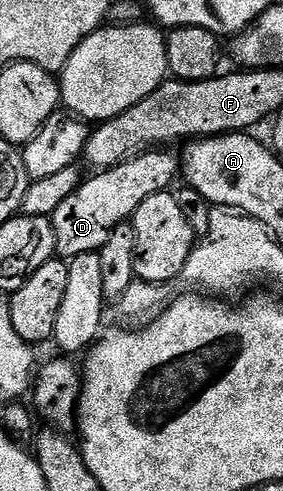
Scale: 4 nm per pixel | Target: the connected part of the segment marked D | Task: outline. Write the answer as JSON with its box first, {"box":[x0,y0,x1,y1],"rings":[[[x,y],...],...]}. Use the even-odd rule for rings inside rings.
{"box":[52,150,179,258],"rings":[[[150,150],[141,155],[131,158],[125,164],[114,168],[107,168],[93,174],[93,177],[82,179],[81,184],[70,196],[59,205],[52,216],[53,229],[55,230],[56,255],[61,258],[72,258],[88,252],[100,252],[101,247],[111,238],[111,234],[126,222],[132,221],[135,210],[143,206],[147,198],[156,192],[164,192],[174,187],[173,179],[179,176],[179,160],[176,155],[172,156],[169,150]]]}

